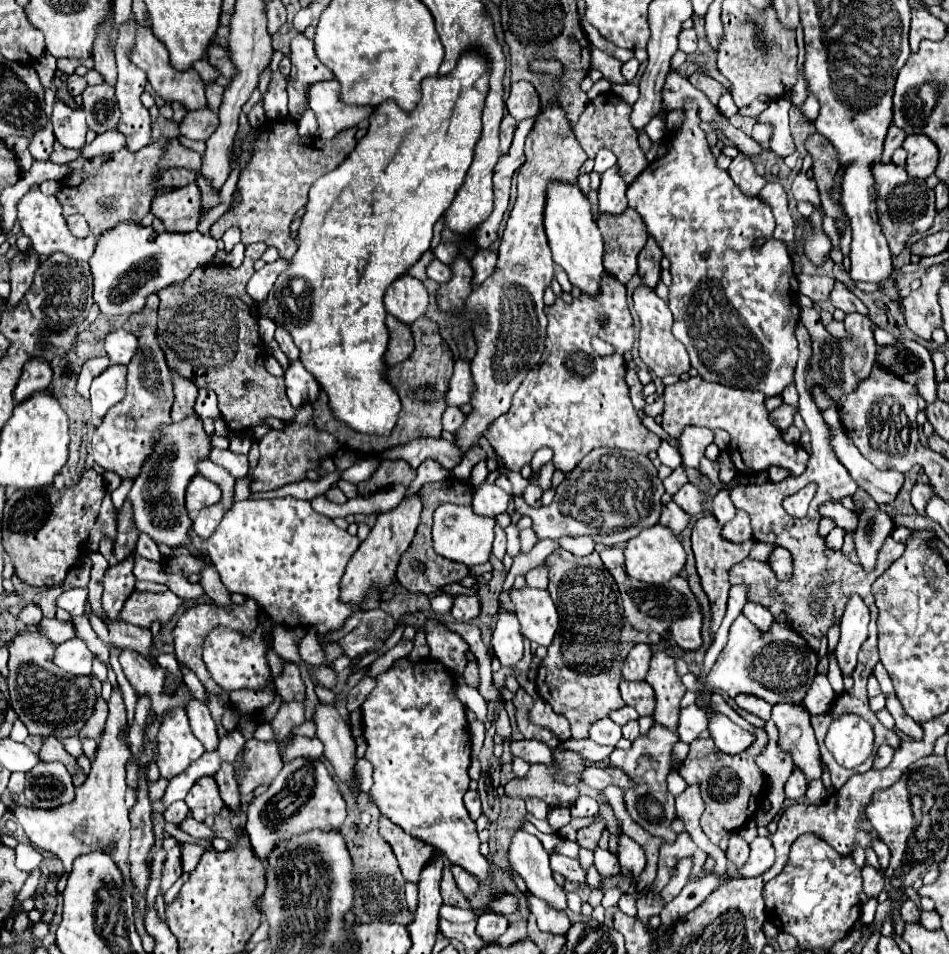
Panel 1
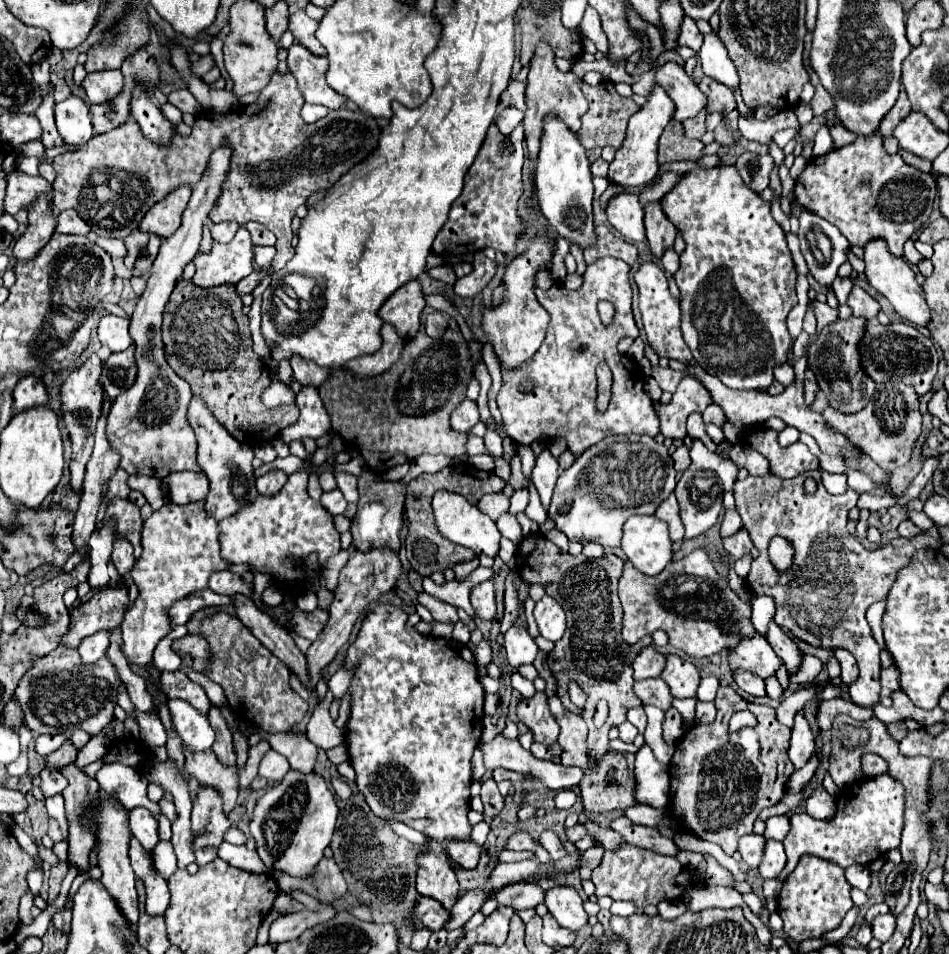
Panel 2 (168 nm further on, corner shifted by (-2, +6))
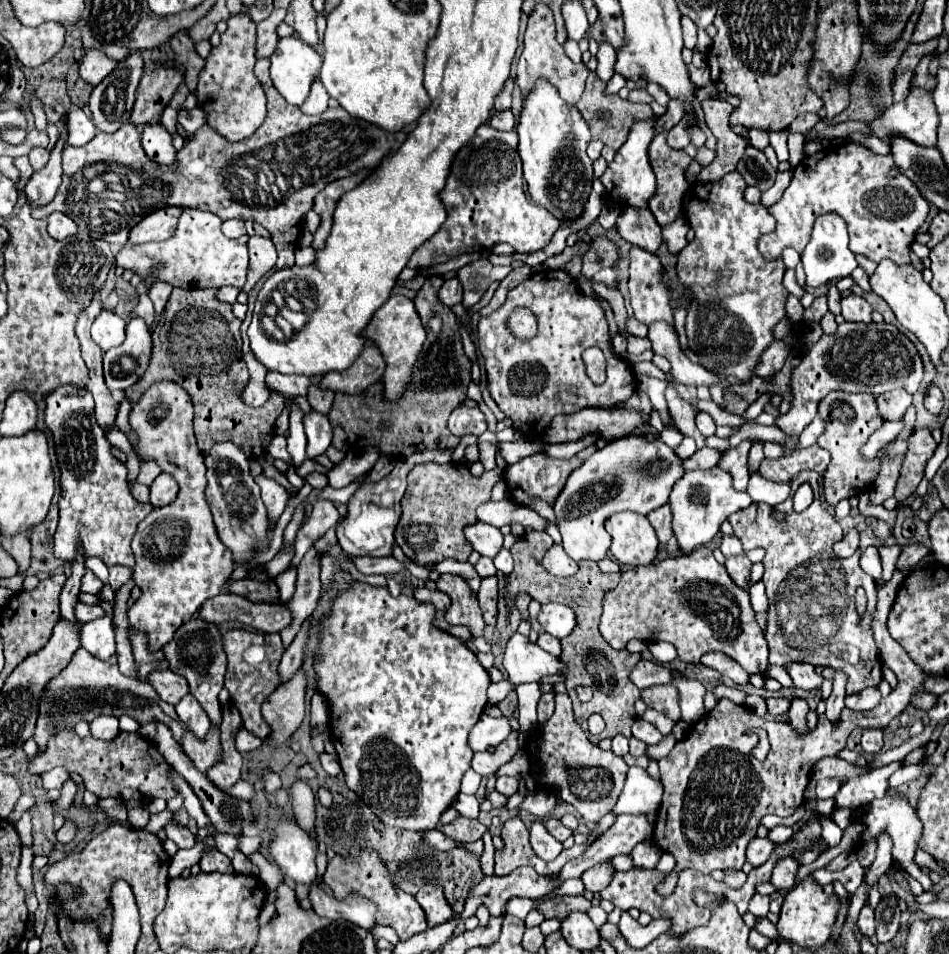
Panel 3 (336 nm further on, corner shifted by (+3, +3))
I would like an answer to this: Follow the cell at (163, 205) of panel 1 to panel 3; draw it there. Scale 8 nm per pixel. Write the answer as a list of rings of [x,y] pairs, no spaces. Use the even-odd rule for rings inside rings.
[[[164,207],[162,211],[154,211],[146,215],[138,225],[132,227],[130,231],[130,245],[142,245],[150,241],[166,241],[170,235],[174,235],[174,227],[178,223],[180,207]]]

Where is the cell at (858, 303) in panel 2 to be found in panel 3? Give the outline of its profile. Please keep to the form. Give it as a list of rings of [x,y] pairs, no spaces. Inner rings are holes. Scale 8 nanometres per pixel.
[[[850,293],[846,297],[842,297],[840,301],[842,305],[842,317],[846,321],[862,321],[862,323],[870,323],[870,313],[872,313],[872,307],[868,305],[866,299]]]

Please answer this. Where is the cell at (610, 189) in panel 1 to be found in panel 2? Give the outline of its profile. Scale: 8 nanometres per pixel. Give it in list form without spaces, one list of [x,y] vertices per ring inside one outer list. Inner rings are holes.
[[[621,192],[615,194],[605,208],[605,214],[611,226],[627,240],[627,242],[645,242],[645,226],[643,226],[643,208],[635,194]]]

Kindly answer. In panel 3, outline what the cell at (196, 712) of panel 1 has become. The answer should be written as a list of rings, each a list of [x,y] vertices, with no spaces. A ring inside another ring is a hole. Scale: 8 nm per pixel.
[[[152,671],[148,675],[148,683],[156,689],[160,699],[170,705],[178,705],[180,699],[188,693],[188,681],[172,671]]]

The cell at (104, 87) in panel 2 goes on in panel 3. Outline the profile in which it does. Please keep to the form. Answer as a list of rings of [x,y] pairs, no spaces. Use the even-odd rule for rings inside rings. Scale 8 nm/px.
[[[84,49],[84,59],[80,63],[80,77],[92,85],[98,85],[114,69],[114,59],[110,59],[100,49]]]

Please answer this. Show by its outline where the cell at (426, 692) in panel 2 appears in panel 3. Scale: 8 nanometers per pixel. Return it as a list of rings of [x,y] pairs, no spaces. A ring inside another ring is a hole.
[[[354,583],[348,591],[340,593],[332,605],[332,611],[324,615],[324,619],[318,625],[320,633],[320,645],[314,651],[314,667],[316,667],[316,693],[320,693],[326,699],[326,705],[330,709],[330,739],[336,747],[336,753],[340,757],[342,773],[346,779],[346,785],[362,797],[362,801],[368,803],[368,807],[382,819],[382,823],[398,829],[414,829],[414,831],[426,831],[436,829],[438,819],[444,809],[452,805],[456,795],[460,793],[460,781],[462,775],[470,769],[472,749],[468,747],[468,733],[480,719],[480,713],[484,709],[486,701],[486,689],[492,683],[488,671],[478,663],[476,655],[452,633],[442,631],[434,625],[436,609],[432,603],[416,601],[408,595],[392,597],[388,587],[374,587],[366,583]]]

